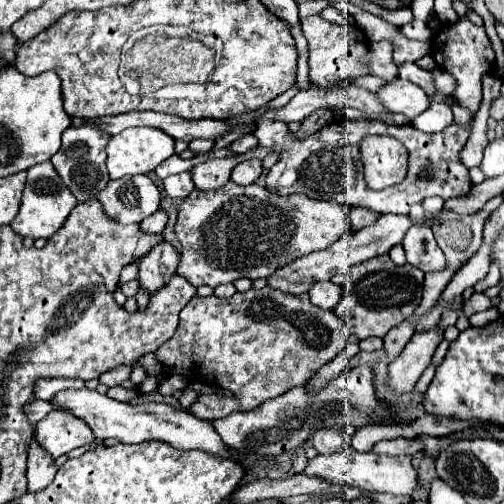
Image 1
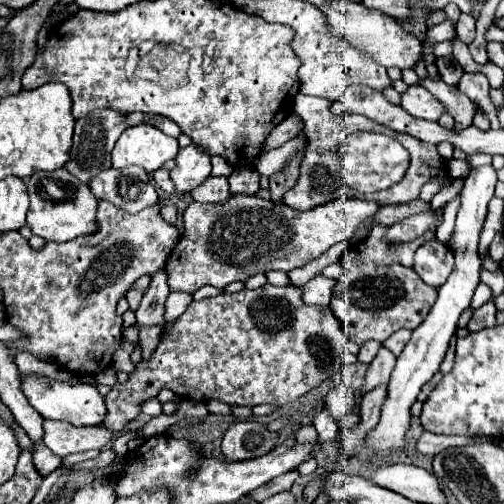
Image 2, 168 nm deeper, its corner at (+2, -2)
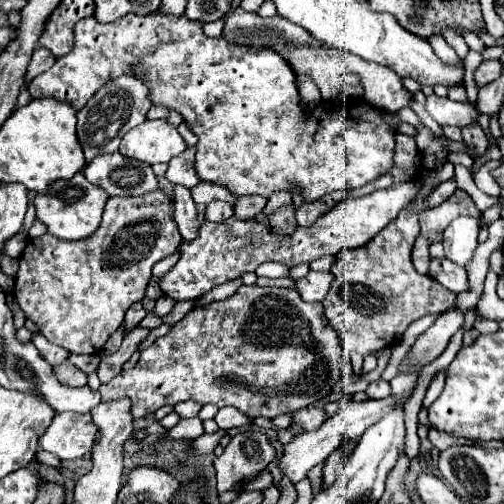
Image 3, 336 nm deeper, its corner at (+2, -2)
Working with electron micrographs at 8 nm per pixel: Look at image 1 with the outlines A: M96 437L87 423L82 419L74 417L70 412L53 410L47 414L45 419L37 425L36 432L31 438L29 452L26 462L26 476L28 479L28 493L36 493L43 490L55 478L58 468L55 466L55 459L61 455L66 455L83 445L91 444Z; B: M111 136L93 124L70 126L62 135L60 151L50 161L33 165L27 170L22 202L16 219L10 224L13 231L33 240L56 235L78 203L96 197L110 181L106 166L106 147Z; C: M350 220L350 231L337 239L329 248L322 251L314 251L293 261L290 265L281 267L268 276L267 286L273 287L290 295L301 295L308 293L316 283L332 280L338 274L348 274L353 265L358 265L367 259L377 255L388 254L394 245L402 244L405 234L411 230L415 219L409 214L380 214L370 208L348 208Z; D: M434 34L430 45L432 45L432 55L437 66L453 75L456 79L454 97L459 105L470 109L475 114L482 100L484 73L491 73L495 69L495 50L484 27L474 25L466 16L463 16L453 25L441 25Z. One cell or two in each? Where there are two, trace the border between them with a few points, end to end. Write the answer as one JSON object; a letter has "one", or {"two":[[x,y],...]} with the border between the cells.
{"A":{"two":[[35,433],[36,441],[55,458]]},"B":{"two":[[50,161],[62,182],[80,201]]},"C":{"two":[[380,214],[370,225],[350,231]]},"D":"one"}

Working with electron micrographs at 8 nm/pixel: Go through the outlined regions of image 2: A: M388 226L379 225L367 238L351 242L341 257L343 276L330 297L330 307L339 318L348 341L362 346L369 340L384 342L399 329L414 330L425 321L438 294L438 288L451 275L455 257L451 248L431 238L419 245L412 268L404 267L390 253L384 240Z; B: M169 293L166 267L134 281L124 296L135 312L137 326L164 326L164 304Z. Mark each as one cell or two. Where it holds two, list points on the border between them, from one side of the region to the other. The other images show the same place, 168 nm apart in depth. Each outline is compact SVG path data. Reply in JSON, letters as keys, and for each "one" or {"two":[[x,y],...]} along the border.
{"A":{"two":[[413,268],[425,282],[436,289]]},"B":{"two":[[150,274],[149,282],[135,310]]}}

